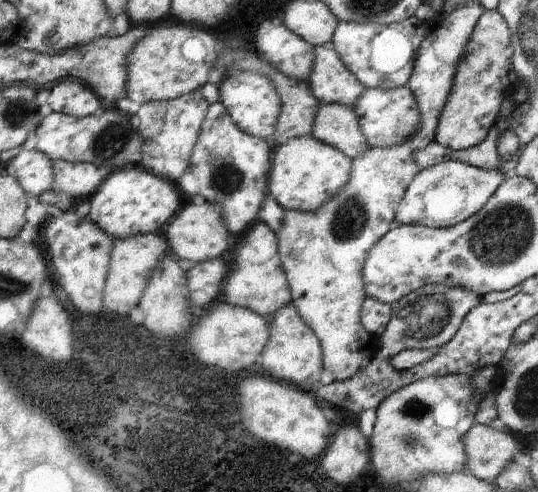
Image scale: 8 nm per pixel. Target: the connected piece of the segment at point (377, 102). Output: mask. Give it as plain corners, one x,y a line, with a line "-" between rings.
407,86
391,89
367,88
353,109
370,148
394,148
406,142
406,138
414,136
422,126
418,102

